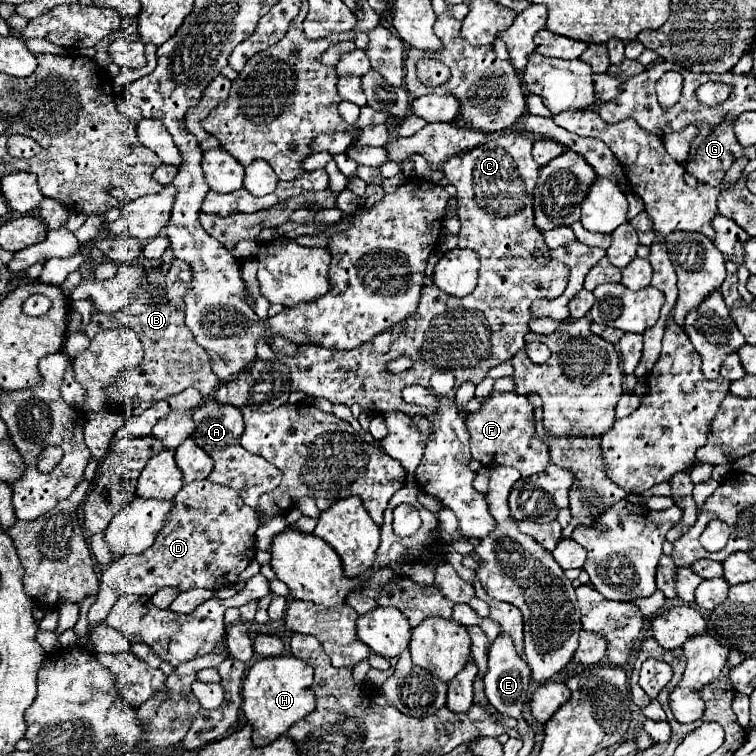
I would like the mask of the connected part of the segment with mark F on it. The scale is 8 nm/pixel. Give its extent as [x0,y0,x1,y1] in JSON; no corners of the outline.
[465,391,549,477]

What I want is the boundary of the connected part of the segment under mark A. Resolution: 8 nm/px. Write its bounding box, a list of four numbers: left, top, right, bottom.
[193,399,281,517]

